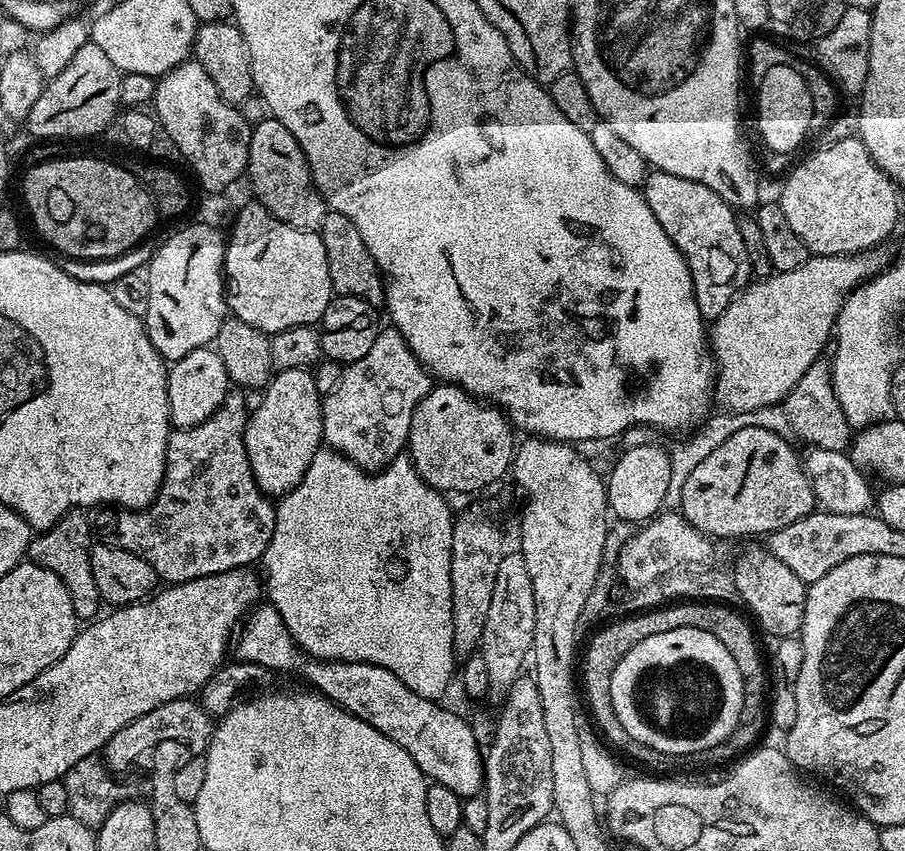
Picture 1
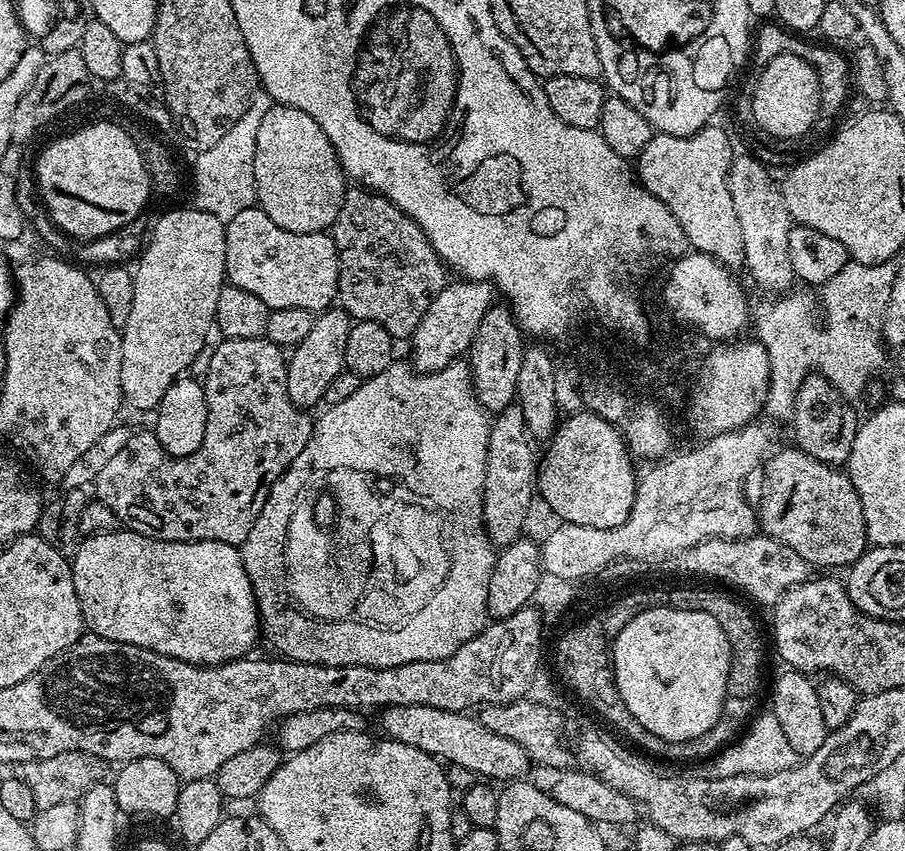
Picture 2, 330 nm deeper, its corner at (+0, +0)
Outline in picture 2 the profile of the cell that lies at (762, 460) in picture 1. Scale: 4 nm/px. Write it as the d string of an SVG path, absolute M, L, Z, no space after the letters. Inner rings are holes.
M790 446L781 452L773 451L762 472L768 475L768 497L758 504L758 528L763 535L790 546L790 550L795 550L809 566L816 567L817 564L820 570L847 569L869 547L862 502L847 471L816 461L797 446Z

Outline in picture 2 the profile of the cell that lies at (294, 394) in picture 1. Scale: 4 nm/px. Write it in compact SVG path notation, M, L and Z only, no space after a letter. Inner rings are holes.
M333 306L317 315L308 337L298 347L291 349L287 357L286 390L290 390L290 402L294 402L294 406L312 410L316 403L319 405L323 401L330 382L345 371L346 338L350 338L353 323L352 317L343 308Z

